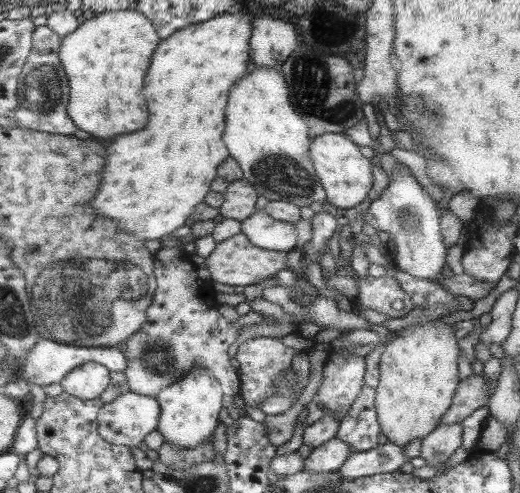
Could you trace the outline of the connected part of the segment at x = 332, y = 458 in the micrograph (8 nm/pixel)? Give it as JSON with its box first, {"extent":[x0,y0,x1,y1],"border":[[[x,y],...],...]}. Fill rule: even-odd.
{"extent":[304,437,352,474],"border":[[[336,437],[313,449],[307,458],[304,471],[310,474],[336,473],[352,456],[352,448],[342,438]]]}

